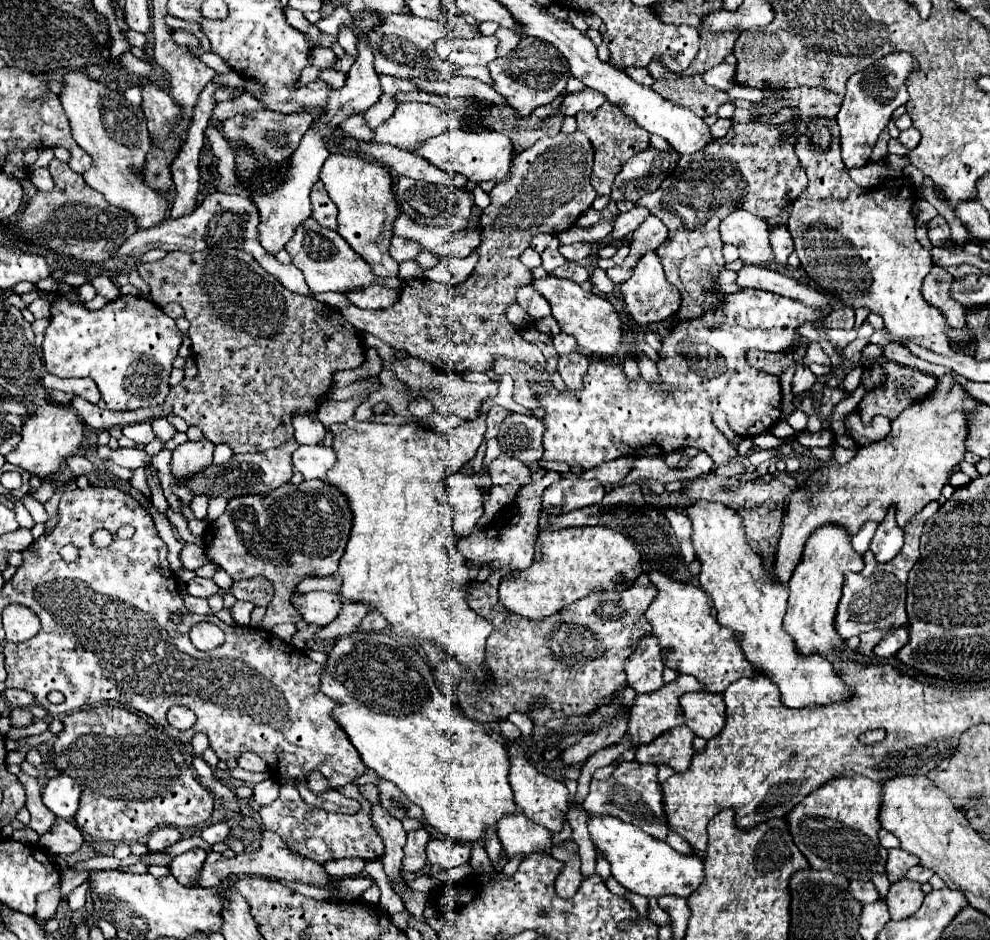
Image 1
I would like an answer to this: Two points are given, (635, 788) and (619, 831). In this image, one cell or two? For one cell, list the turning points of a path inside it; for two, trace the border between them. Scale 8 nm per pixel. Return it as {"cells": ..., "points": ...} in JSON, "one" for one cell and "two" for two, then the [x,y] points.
{"cells":"two","points":[[589,818],[606,815],[619,818],[623,822],[638,826],[645,834],[650,834],[657,838],[657,840],[666,842],[679,852],[694,853]]}

